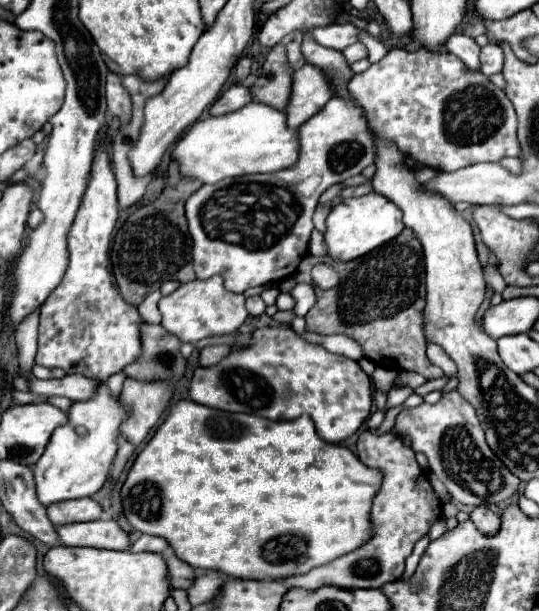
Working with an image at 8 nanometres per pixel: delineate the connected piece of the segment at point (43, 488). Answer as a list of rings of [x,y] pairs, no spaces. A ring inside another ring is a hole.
[[[106,382],[98,384],[94,398],[88,398],[86,402],[72,402],[68,412],[68,424],[54,430],[42,458],[34,466],[36,492],[42,506],[70,498],[86,498],[102,488],[108,478],[114,454],[118,450],[116,446],[120,426],[128,416],[128,406],[122,404],[118,396],[112,396]],[[78,426],[84,426],[86,434],[78,434]]]

